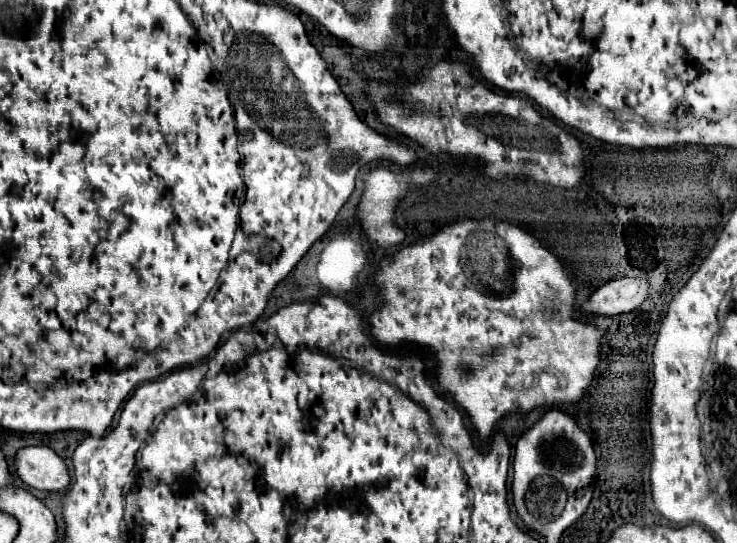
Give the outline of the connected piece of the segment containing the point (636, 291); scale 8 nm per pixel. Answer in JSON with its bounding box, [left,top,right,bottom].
[583,278,651,316]

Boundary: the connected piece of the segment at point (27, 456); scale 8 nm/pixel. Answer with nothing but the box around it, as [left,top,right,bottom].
[15,446,71,492]

